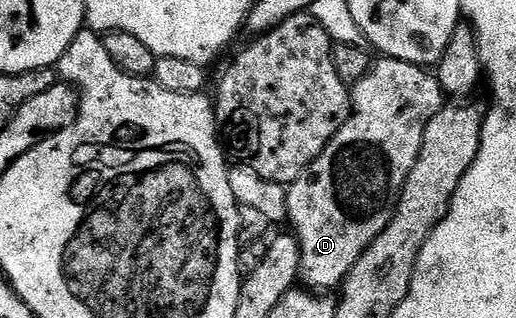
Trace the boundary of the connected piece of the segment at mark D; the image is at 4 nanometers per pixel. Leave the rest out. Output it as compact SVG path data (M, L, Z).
M378 57L366 74L351 86L349 118L320 156L294 182L288 183L285 195L285 214L294 222L291 230L301 245L299 278L310 291L336 291L351 268L355 268L359 256L363 256L383 228L387 228L397 197L425 143L429 122L442 105L441 86L428 69L394 58Z

